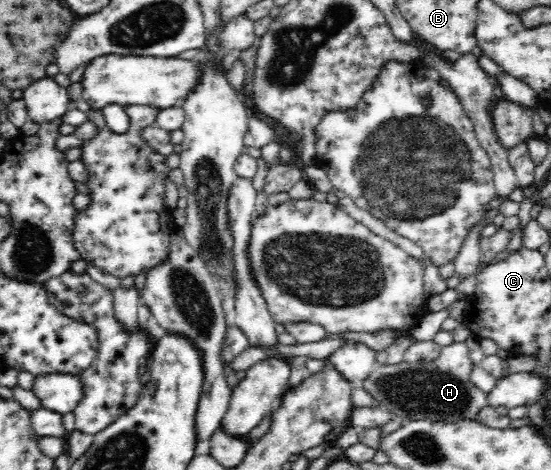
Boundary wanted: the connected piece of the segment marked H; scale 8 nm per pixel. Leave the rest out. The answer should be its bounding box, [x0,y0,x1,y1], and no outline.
[361,342,488,422]

